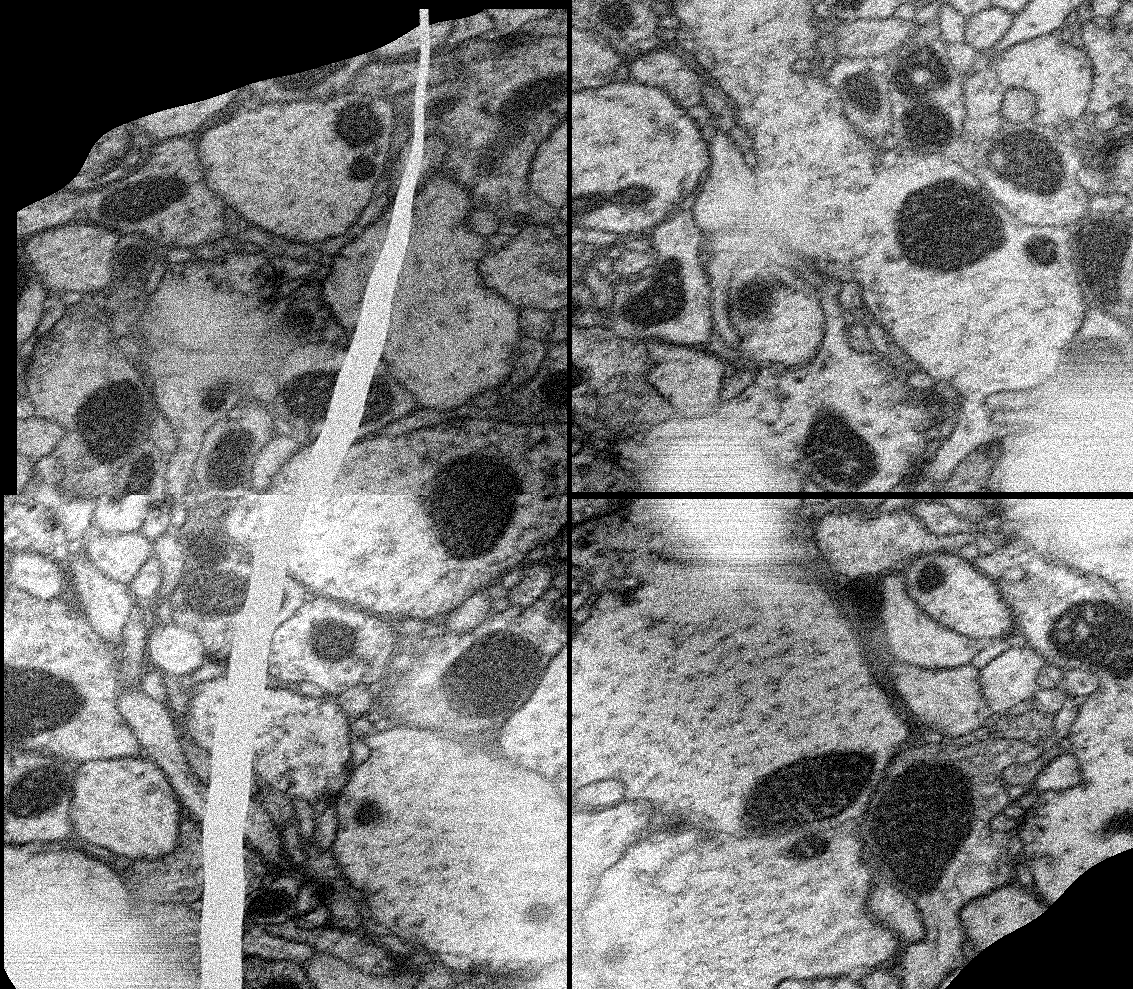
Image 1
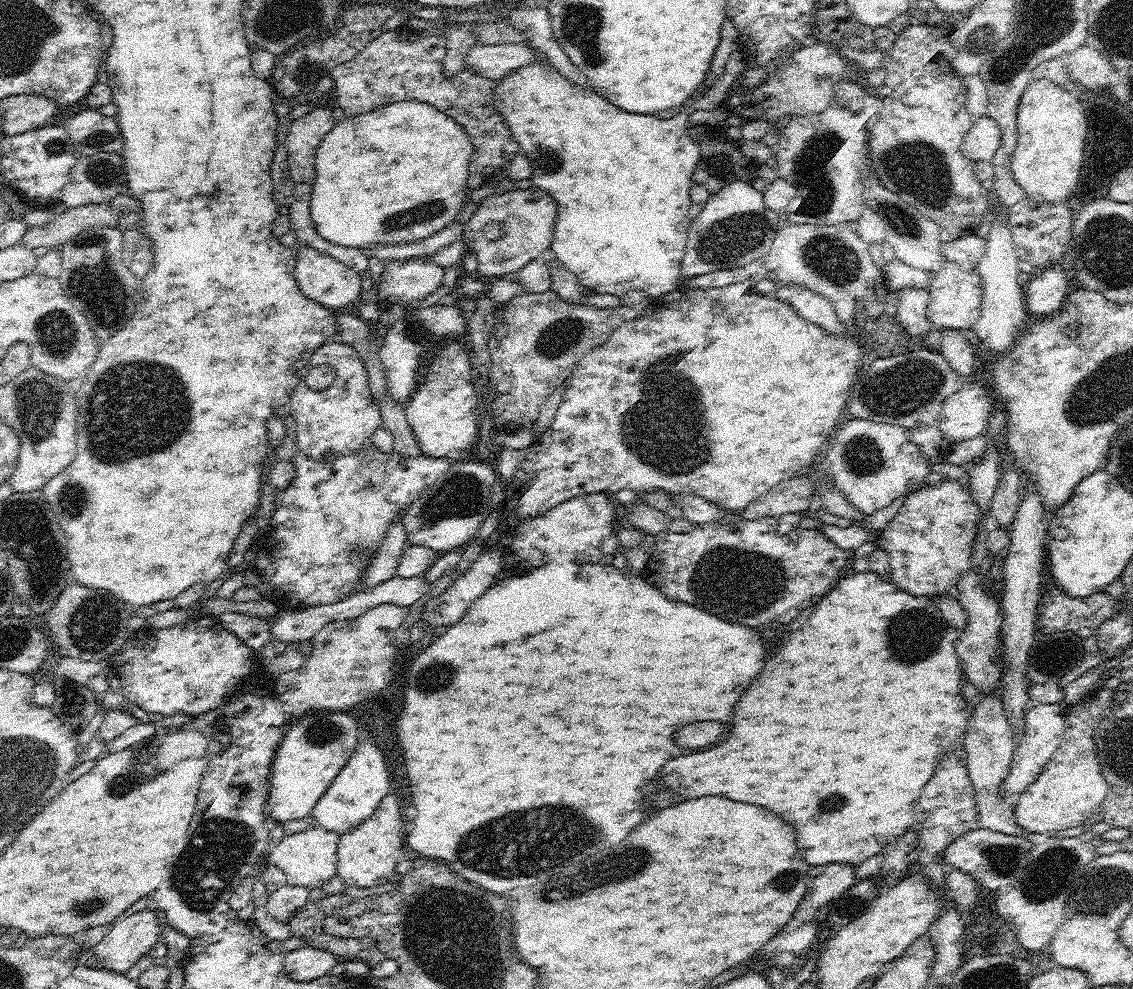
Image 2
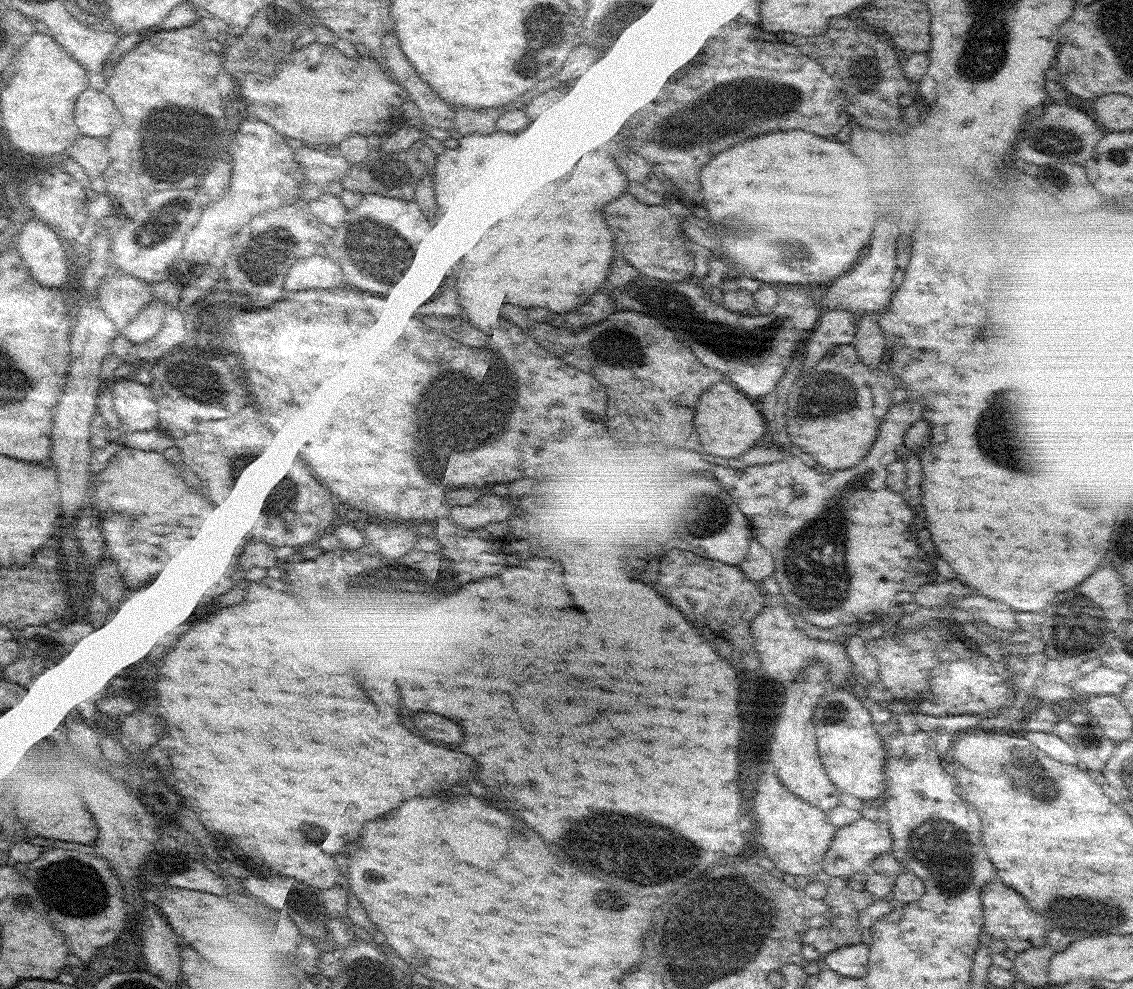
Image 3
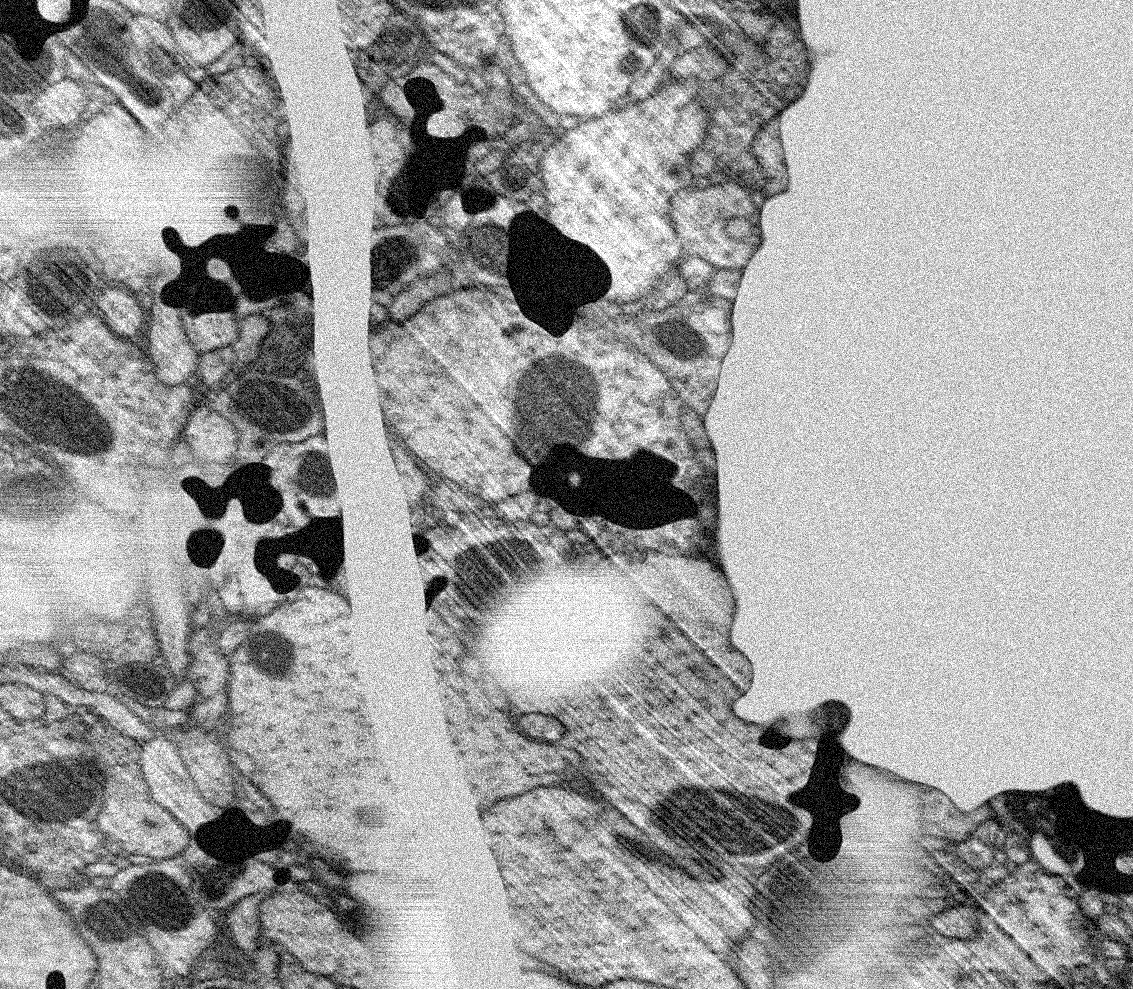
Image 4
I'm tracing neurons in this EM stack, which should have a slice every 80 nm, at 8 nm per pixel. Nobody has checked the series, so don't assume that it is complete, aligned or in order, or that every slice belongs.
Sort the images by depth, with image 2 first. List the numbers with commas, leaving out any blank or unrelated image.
2, 4, 1, 3

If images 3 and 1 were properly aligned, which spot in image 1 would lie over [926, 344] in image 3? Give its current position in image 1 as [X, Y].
[815, 207]

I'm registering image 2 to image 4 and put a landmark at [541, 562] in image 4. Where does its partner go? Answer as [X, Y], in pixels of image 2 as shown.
[686, 570]

